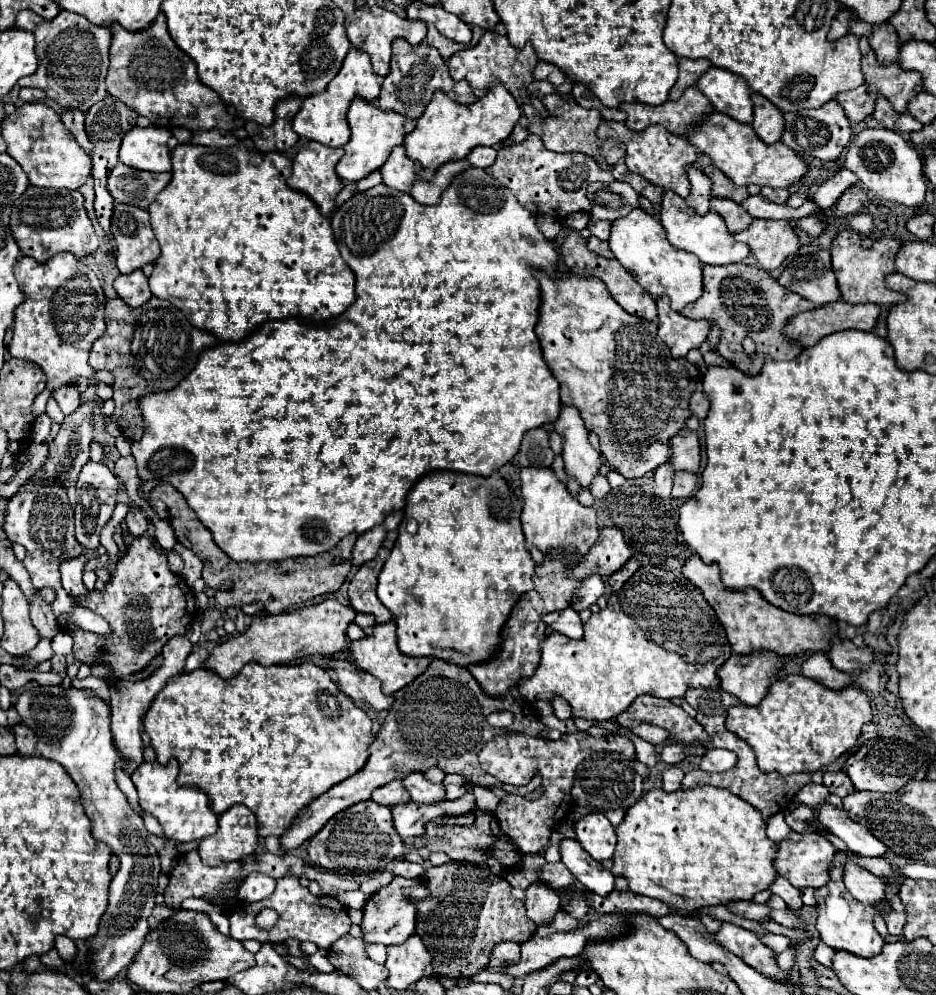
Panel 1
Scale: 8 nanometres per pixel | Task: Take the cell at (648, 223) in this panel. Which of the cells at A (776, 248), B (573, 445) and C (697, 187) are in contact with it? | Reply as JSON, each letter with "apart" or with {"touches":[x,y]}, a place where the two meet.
{"A":"apart","B":"apart","C":"apart"}

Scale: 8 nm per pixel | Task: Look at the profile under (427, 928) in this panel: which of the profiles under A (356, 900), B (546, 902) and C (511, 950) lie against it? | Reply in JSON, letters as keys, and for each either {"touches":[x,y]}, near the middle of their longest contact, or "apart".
{"A":"apart","B":{"touches":[527,915]},"C":{"touches":[496,944]}}

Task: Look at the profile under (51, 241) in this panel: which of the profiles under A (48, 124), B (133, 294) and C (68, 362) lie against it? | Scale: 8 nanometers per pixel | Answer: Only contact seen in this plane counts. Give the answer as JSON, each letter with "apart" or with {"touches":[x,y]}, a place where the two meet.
{"A":{"touches":[53,188]},"B":"apart","C":{"touches":[51,257]}}

